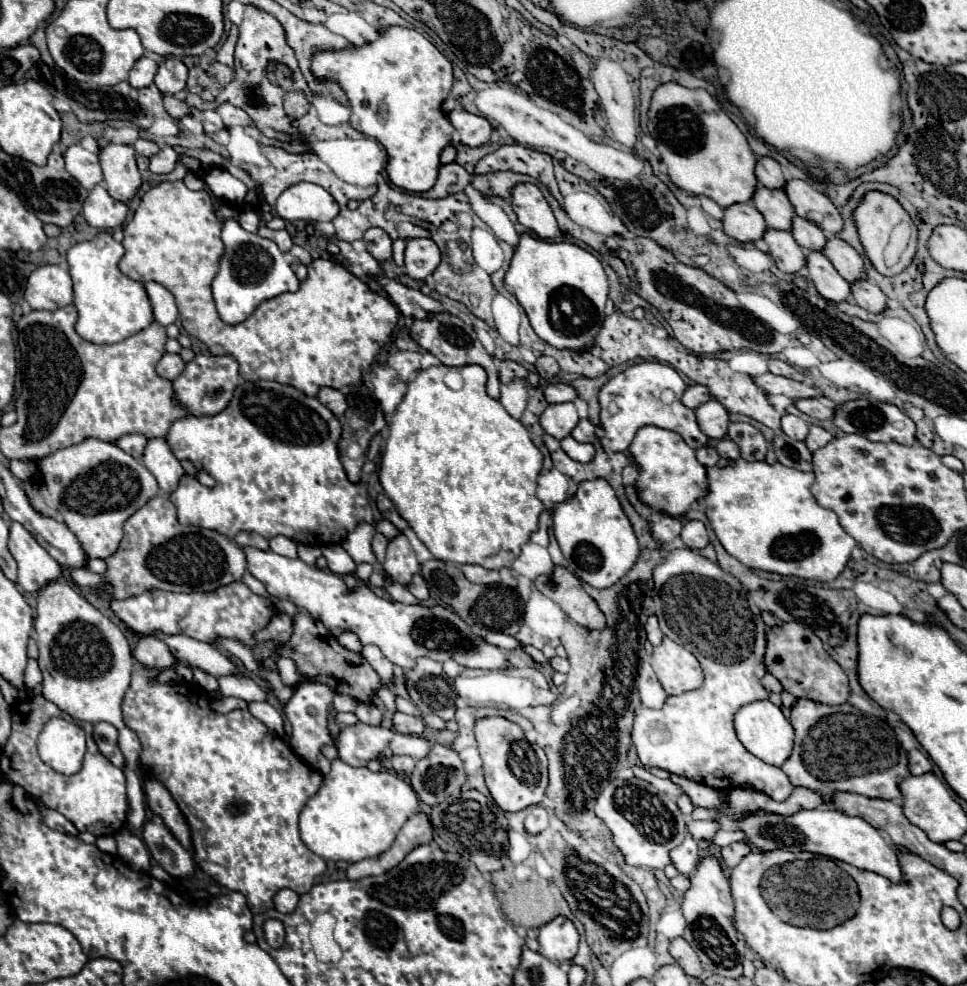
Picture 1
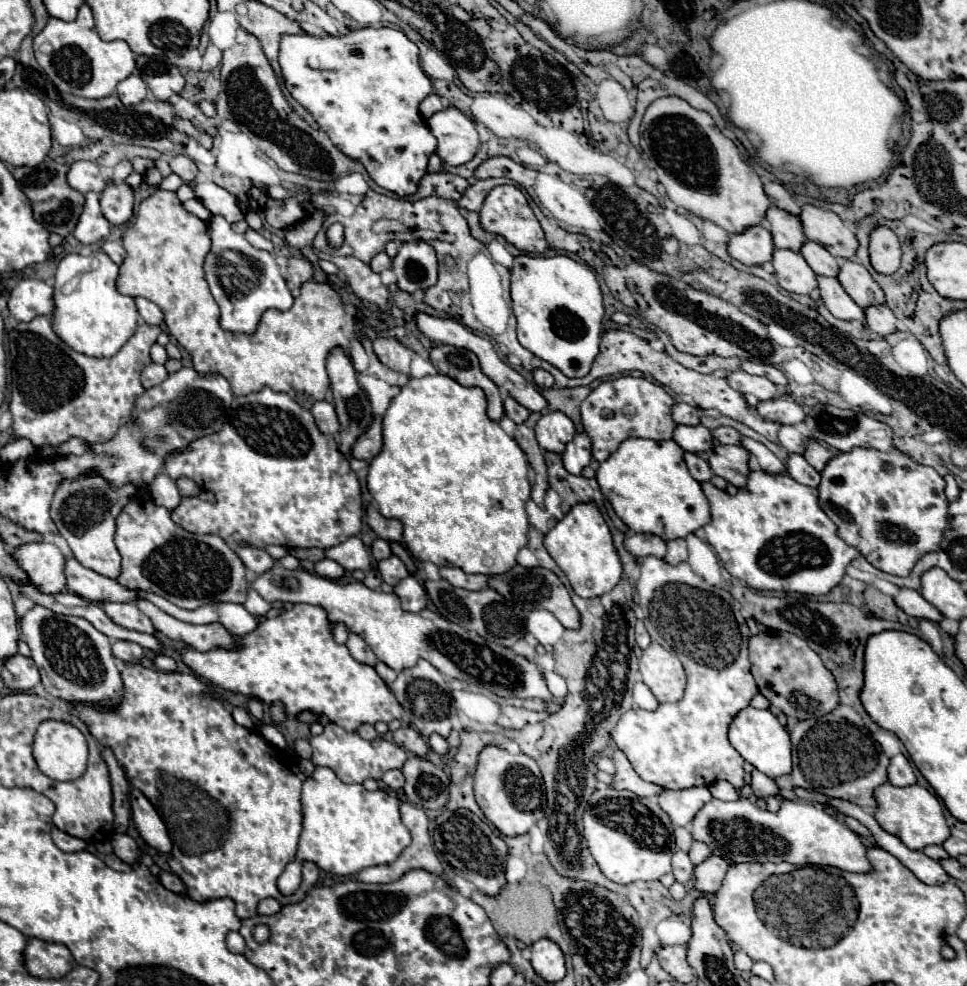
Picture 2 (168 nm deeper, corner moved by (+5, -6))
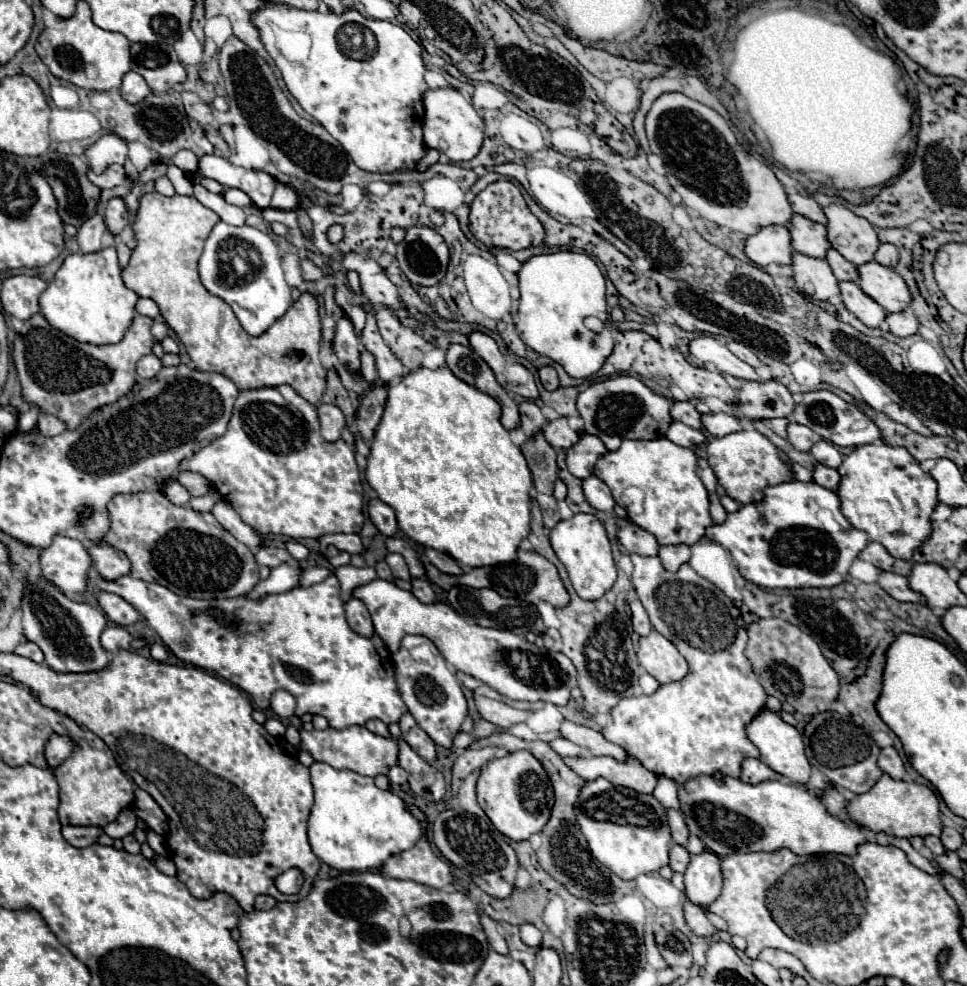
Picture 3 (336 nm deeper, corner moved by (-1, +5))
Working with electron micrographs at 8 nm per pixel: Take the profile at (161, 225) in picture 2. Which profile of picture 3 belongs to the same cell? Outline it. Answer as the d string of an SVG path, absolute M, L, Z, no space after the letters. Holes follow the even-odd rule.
M149 192L141 196L137 216L131 224L137 246L129 264L123 268L123 282L137 296L153 298L165 322L185 344L197 370L219 372L235 382L239 390L289 384L311 404L319 404L325 390L325 370L319 364L321 350L321 314L317 298L303 292L299 300L275 320L261 336L249 336L225 300L205 292L197 272L203 244L219 222L219 216L205 208L195 196L161 196Z

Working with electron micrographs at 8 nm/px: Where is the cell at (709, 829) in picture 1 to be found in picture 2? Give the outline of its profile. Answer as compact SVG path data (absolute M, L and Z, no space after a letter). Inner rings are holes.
M675 827L673 835L675 835L675 843L677 843L677 847L679 847L681 851L689 851L689 847L691 847L691 843L693 843L689 829L685 829L685 827Z

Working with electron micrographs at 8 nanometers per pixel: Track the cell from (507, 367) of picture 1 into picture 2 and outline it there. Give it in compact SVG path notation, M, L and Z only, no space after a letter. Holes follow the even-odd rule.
M507 397L505 401L503 401L503 405L505 405L505 415L513 421L513 423L525 423L527 421L527 417L529 417L529 411L525 409L525 407L521 407L515 399L511 399L511 397Z

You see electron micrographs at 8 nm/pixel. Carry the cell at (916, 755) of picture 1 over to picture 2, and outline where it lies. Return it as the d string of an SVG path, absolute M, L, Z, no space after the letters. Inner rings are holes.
M903 755L891 757L891 763L889 763L889 767L887 767L887 779L889 779L889 783L895 785L895 787L915 785L915 773L913 773L907 757L903 757Z

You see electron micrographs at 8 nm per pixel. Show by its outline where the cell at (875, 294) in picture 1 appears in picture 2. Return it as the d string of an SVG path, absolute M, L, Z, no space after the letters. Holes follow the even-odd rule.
M867 307L865 309L867 315L867 327L873 329L875 333L879 333L881 337L887 337L891 333L895 333L897 327L897 317L893 315L893 311L889 307Z

